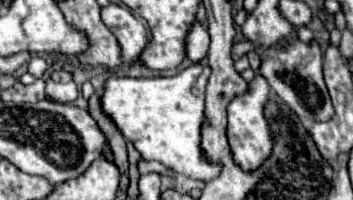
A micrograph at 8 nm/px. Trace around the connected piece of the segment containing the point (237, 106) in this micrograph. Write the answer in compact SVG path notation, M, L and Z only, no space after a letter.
M256 75L254 81L250 83L250 87L242 95L236 95L228 105L226 135L228 135L230 151L232 151L234 163L246 173L252 173L252 171L260 169L264 165L264 161L270 159L270 155L272 155L276 139L274 139L274 133L270 129L268 119L264 117L264 109L270 101L276 101L276 95L272 93L268 81L262 75Z

